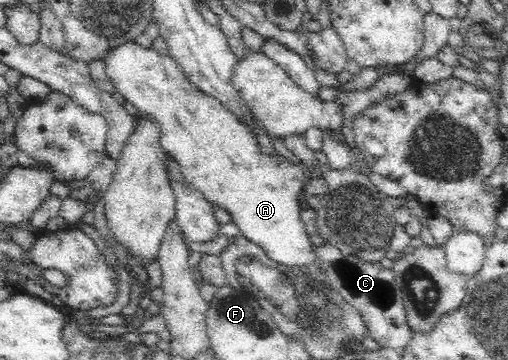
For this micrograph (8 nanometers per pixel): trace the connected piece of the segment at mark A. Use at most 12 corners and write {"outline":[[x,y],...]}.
{"outline":[[170,55],[101,60],[190,185],[269,258],[320,279],[308,178],[265,158]]}

